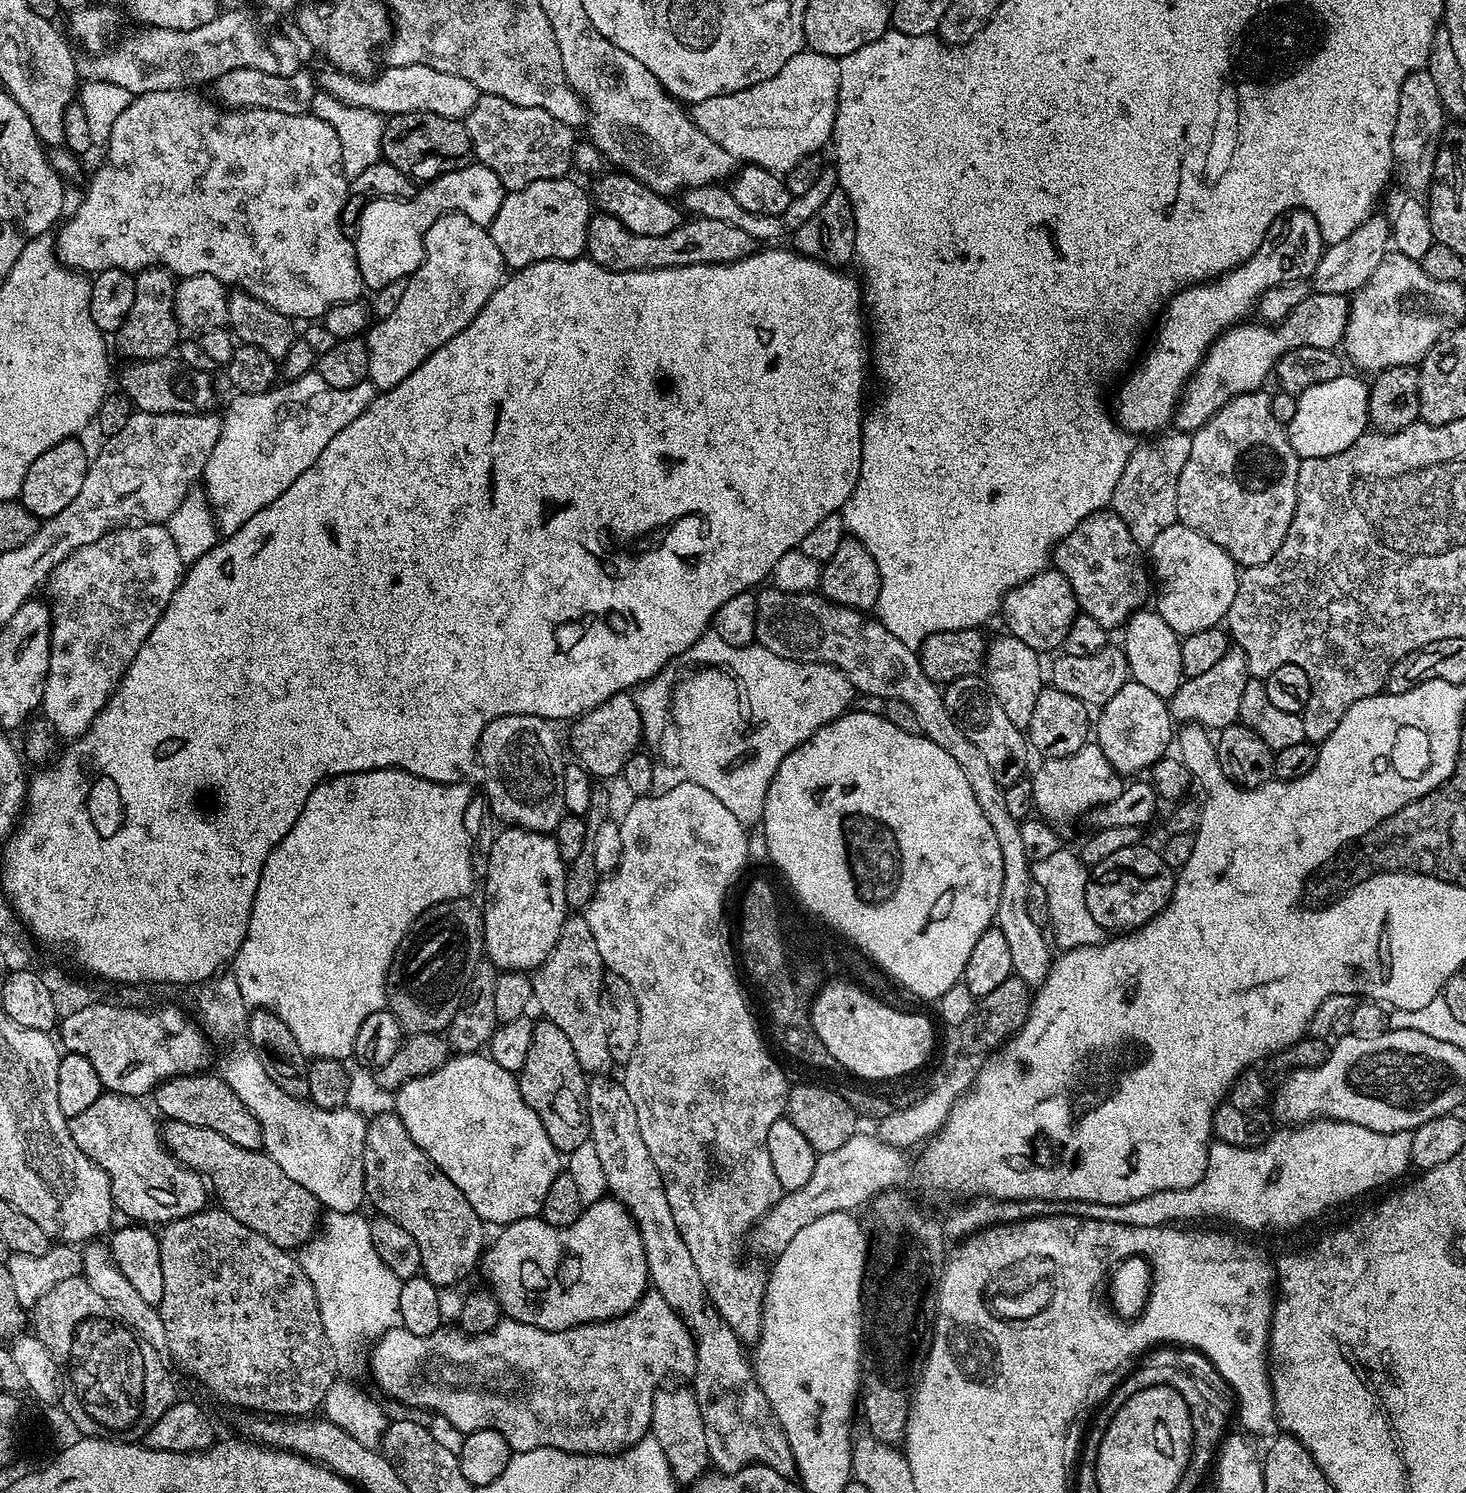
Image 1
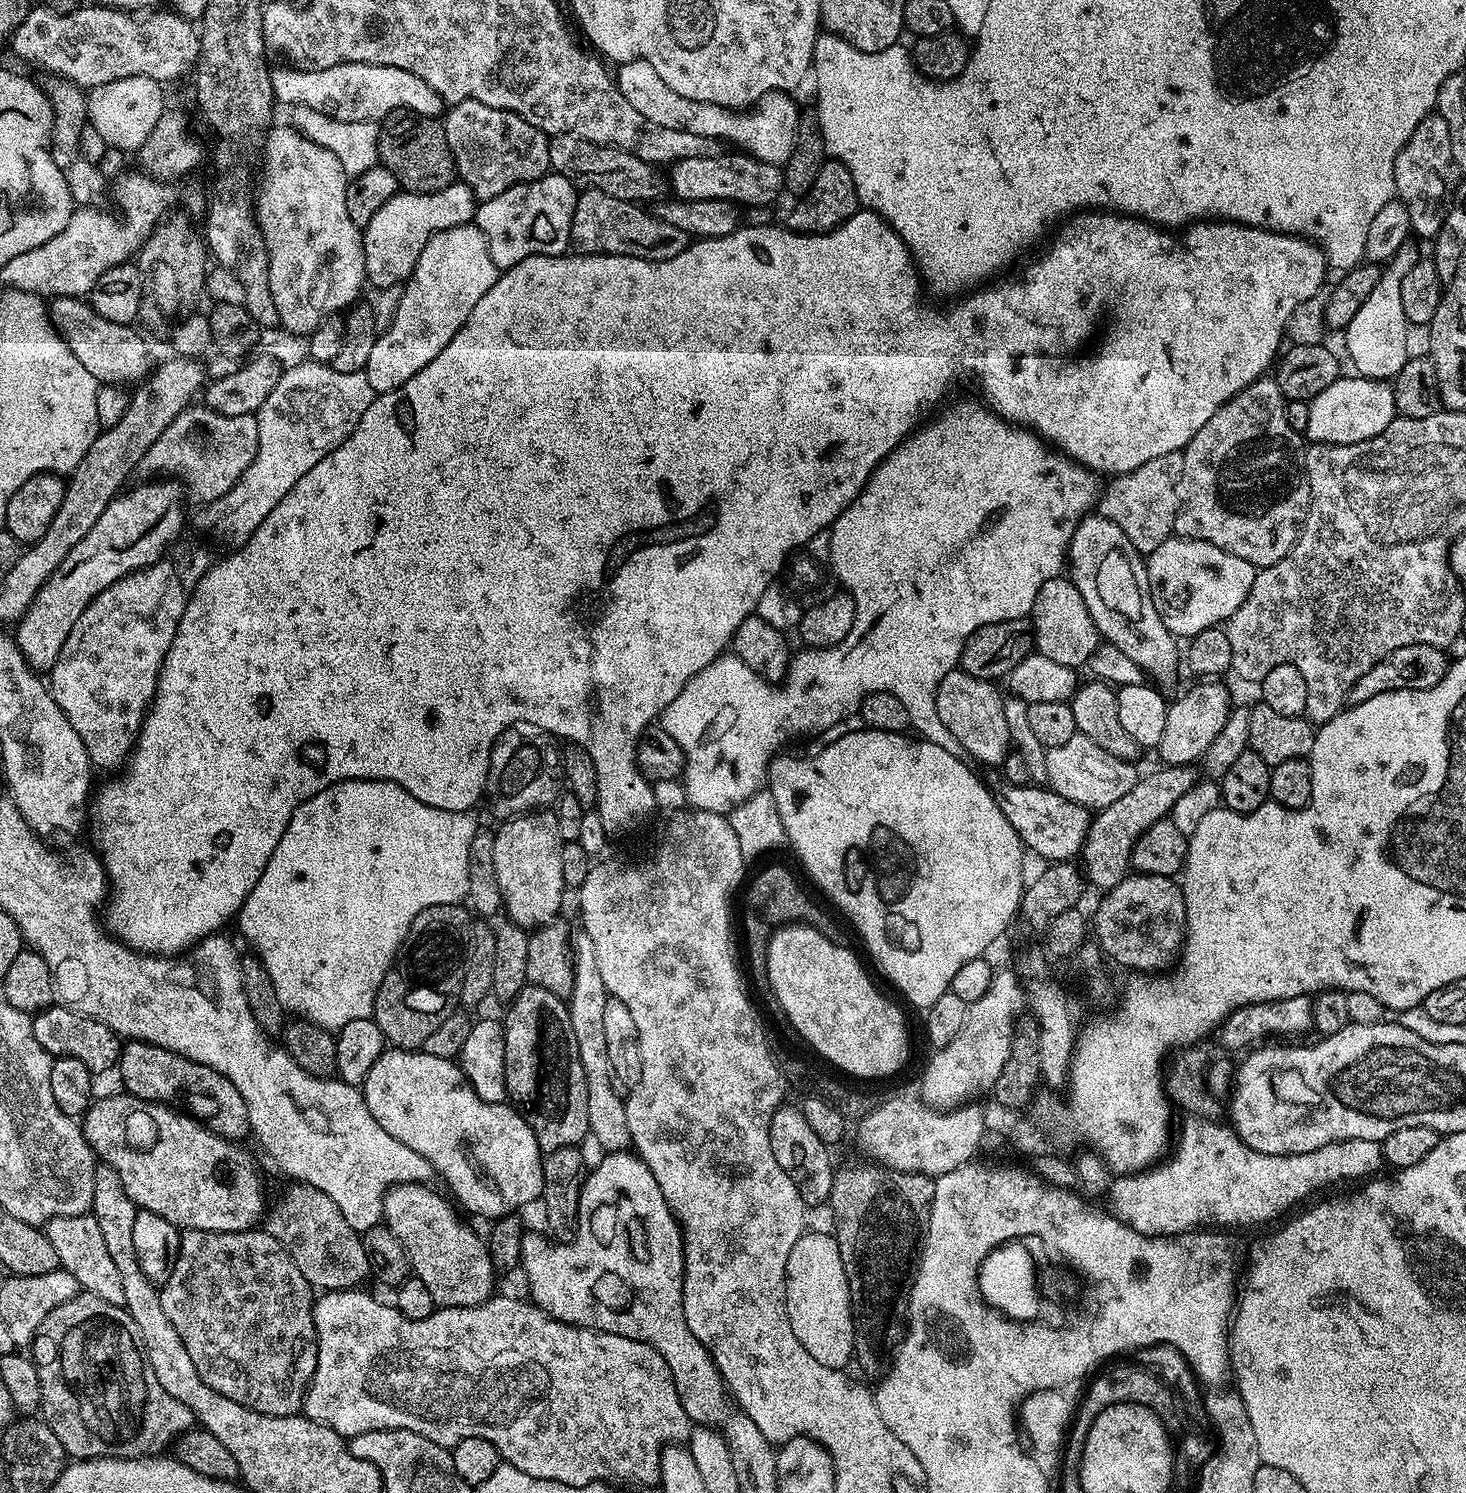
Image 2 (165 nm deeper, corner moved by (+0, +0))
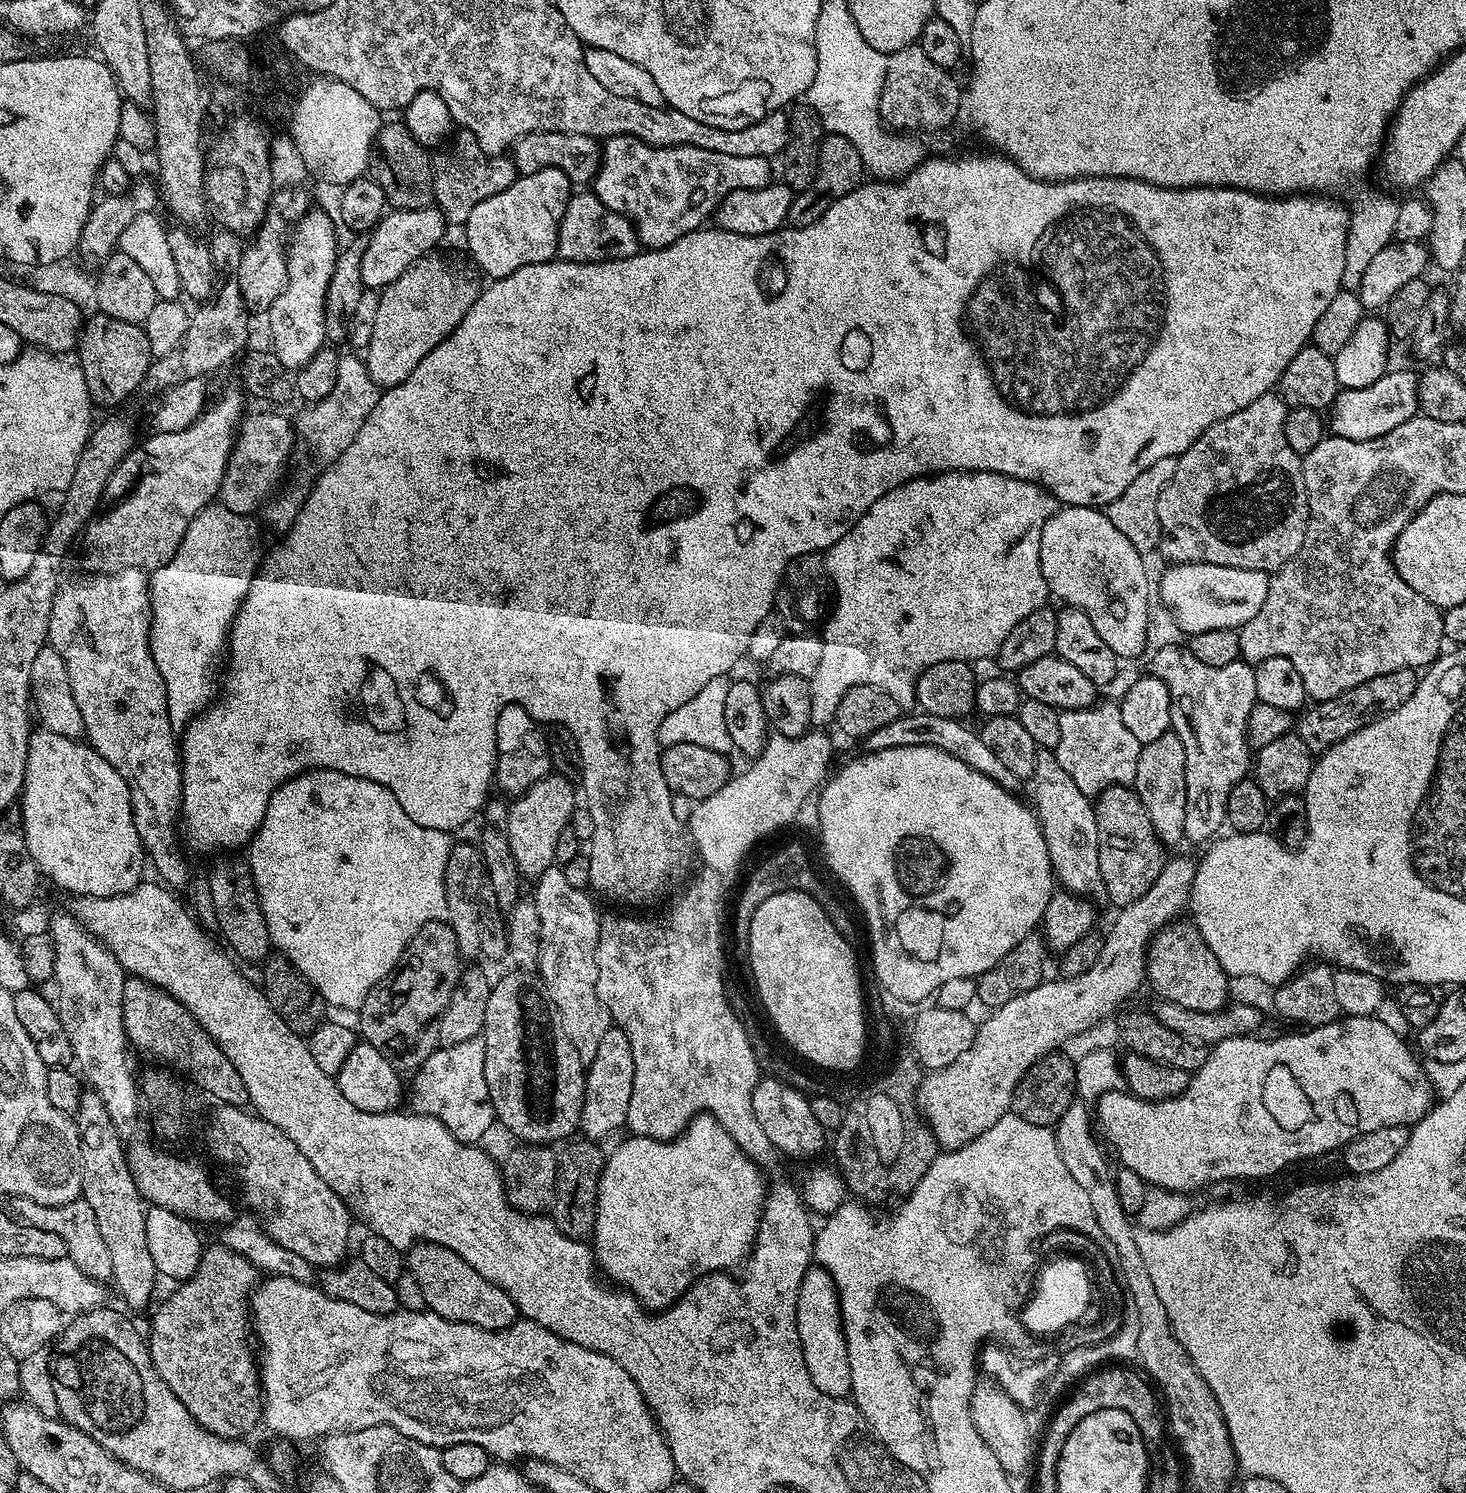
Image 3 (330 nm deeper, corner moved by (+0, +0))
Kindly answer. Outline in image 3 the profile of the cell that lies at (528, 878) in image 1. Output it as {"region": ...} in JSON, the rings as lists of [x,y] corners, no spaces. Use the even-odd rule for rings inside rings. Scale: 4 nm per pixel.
{"region":[[[549,774],[511,801],[506,825],[506,847],[514,854],[521,877],[537,878],[547,868],[553,867],[558,834],[571,825],[572,812],[578,807],[578,792],[572,789],[571,784],[567,776]]]}

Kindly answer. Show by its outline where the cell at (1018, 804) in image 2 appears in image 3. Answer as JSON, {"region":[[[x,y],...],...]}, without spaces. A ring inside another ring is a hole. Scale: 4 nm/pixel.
{"region":[[[912,710],[907,714],[900,715],[894,722],[890,722],[890,726],[882,726],[879,730],[874,730],[874,734],[863,737],[862,744],[865,744],[863,747],[869,752],[901,748],[902,746],[934,746],[934,750],[946,750],[946,754],[954,754],[954,758],[966,762],[966,766],[970,766],[970,770],[978,770],[978,774],[986,774],[986,778],[996,782],[1002,790],[1013,794],[1019,793],[1022,781],[1018,778],[1018,774],[1013,774],[992,753],[990,746],[986,746],[986,742],[982,742],[979,731],[975,727],[967,728],[966,725],[964,720],[938,718],[938,714]]]}

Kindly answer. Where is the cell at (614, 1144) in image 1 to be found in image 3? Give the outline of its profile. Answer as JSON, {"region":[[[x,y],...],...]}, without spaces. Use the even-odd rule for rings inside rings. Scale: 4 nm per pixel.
{"region":[[[563,867],[547,868],[535,879],[534,884],[534,901],[538,915],[542,918],[538,975],[556,1009],[562,1030],[566,1030],[566,1038],[574,1042],[578,1058],[587,1066],[594,1062],[594,1054],[598,1054],[598,1042],[602,1042],[606,1030],[614,1024],[610,1010],[596,993],[596,947],[600,941],[602,916],[596,913],[585,889],[574,889],[566,882]]]}

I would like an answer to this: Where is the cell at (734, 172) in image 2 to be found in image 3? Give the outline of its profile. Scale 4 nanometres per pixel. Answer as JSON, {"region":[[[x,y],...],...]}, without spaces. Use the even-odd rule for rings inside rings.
{"region":[[[609,136],[603,141],[602,155],[600,158],[600,170],[594,181],[594,191],[596,196],[605,204],[607,208],[615,212],[626,213],[629,220],[636,226],[637,235],[640,237],[641,245],[645,249],[666,248],[675,243],[678,238],[685,236],[687,232],[695,232],[705,223],[704,219],[711,217],[715,213],[716,208],[720,204],[720,199],[726,194],[730,194],[734,190],[742,190],[743,188],[764,188],[768,184],[773,183],[772,176],[773,161],[766,156],[758,158],[738,158],[734,154],[714,154],[714,150],[702,150],[694,146],[678,146],[677,148],[655,148],[653,144],[642,142],[633,136]]]}

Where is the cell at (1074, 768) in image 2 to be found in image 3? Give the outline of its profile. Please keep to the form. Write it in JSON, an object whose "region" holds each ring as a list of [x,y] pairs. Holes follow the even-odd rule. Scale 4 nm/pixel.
{"region":[[[1097,703],[1090,708],[1073,708],[1060,712],[1062,738],[1054,749],[1056,760],[1074,778],[1078,790],[1090,798],[1095,798],[1115,784],[1131,785],[1136,779],[1138,758],[1142,745],[1134,734],[1126,728],[1122,720],[1119,703]]]}

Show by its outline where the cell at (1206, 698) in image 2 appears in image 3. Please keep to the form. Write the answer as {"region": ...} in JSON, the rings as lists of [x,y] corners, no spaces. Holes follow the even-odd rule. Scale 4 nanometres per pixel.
{"region":[[[1170,730],[1141,747],[1134,787],[1142,798],[1142,806],[1146,806],[1146,814],[1150,814],[1150,822],[1154,822],[1161,844],[1181,843],[1186,826],[1186,750],[1175,732]]]}

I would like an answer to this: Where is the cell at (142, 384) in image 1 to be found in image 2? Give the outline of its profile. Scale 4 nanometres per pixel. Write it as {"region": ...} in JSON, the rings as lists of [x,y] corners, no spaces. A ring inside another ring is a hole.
{"region":[[[58,296],[51,301],[50,315],[56,333],[66,342],[66,346],[94,374],[101,385],[135,385],[150,371],[148,364],[148,344],[135,332],[132,324],[119,324],[102,318],[92,309],[87,299],[78,296]]]}

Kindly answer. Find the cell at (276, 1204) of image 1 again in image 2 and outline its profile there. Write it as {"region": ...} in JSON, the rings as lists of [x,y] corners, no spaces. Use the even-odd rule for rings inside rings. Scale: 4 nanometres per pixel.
{"region":[[[299,1182],[291,1186],[293,1188],[281,1198],[280,1205],[273,1212],[271,1209],[267,1213],[266,1231],[274,1238],[278,1238],[278,1242],[290,1254],[290,1258],[294,1258],[294,1266],[302,1270],[302,1278],[306,1278],[306,1282],[311,1284],[313,1289],[324,1292],[347,1292],[359,1289],[363,1285],[360,1283],[370,1276],[368,1255],[364,1249],[361,1233],[356,1232],[354,1226],[346,1222],[346,1218],[342,1218],[338,1202],[332,1201],[327,1194],[322,1194],[322,1190]]]}

